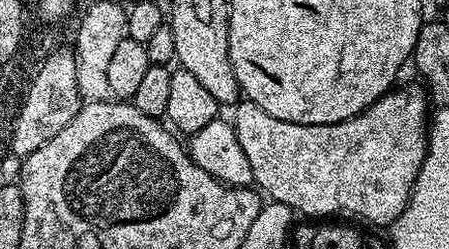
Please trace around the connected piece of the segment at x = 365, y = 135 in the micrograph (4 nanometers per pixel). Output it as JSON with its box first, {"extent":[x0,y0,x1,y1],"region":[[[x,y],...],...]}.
{"extent":[233,87,429,224],"region":[[[422,87],[398,88],[373,101],[361,114],[336,124],[281,122],[281,118],[265,114],[252,100],[240,99],[233,108],[233,123],[237,142],[241,142],[241,150],[245,150],[249,166],[253,166],[258,191],[268,192],[274,203],[289,206],[295,214],[304,212],[307,216],[335,218],[338,212],[348,212],[371,224],[394,224],[407,208],[415,179],[427,157],[429,131],[428,93]]]}

